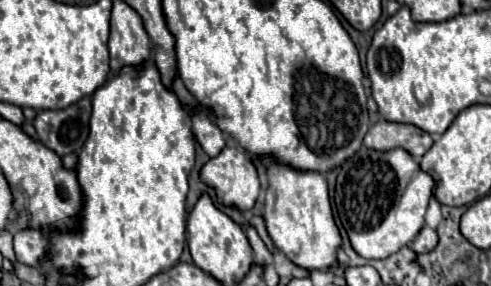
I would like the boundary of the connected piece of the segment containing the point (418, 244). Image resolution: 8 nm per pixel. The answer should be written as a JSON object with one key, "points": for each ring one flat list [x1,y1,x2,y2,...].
{"points":[[424,226,424,228,418,232,418,236,414,238,414,242,410,244,410,248,412,248,414,252,418,252,418,254,424,254,424,252,434,250,436,244,438,244,438,234,436,234,436,230,430,228,430,226]]}

